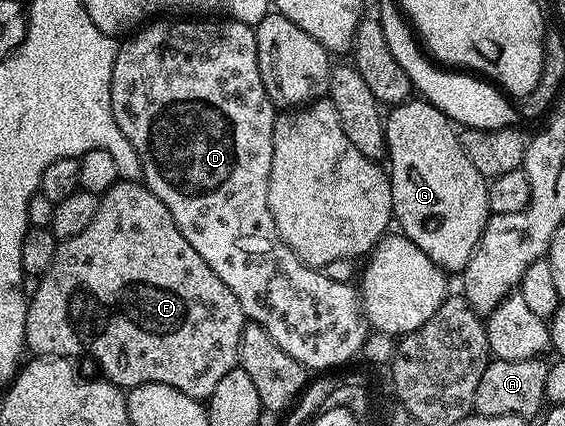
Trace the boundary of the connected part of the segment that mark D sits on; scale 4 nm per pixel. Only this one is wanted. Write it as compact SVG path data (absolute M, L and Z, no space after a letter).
M234 20L148 21L118 43L111 81L111 103L112 117L117 120L120 134L125 136L125 140L129 140L129 144L133 144L133 152L137 152L141 160L142 181L147 189L154 192L157 200L161 200L161 204L169 208L185 240L189 240L189 244L197 248L197 256L201 256L201 260L205 260L205 264L209 264L209 268L213 268L213 272L217 272L221 280L225 280L226 286L233 291L233 296L237 296L237 304L241 304L243 315L265 328L265 332L269 332L269 336L277 340L277 348L289 352L289 356L293 356L293 360L300 362L308 371L331 372L336 369L334 366L343 366L354 354L358 355L369 333L367 319L363 317L363 299L360 298L358 289L351 282L329 280L329 276L322 269L304 266L303 261L281 240L269 212L269 172L273 164L273 128L277 108L269 100L265 84L261 80L254 29Z

